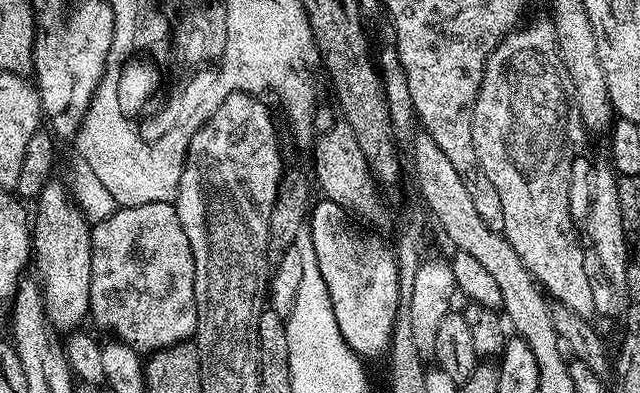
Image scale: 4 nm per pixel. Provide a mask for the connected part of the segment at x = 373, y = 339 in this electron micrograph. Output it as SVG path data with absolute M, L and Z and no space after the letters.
M321 197L318 203L316 200L312 204L307 224L339 331L349 348L362 360L370 361L380 355L382 358L390 349L396 309L403 300L394 248L389 243L385 244L379 236L372 235L377 233L354 222L350 212L333 197Z

